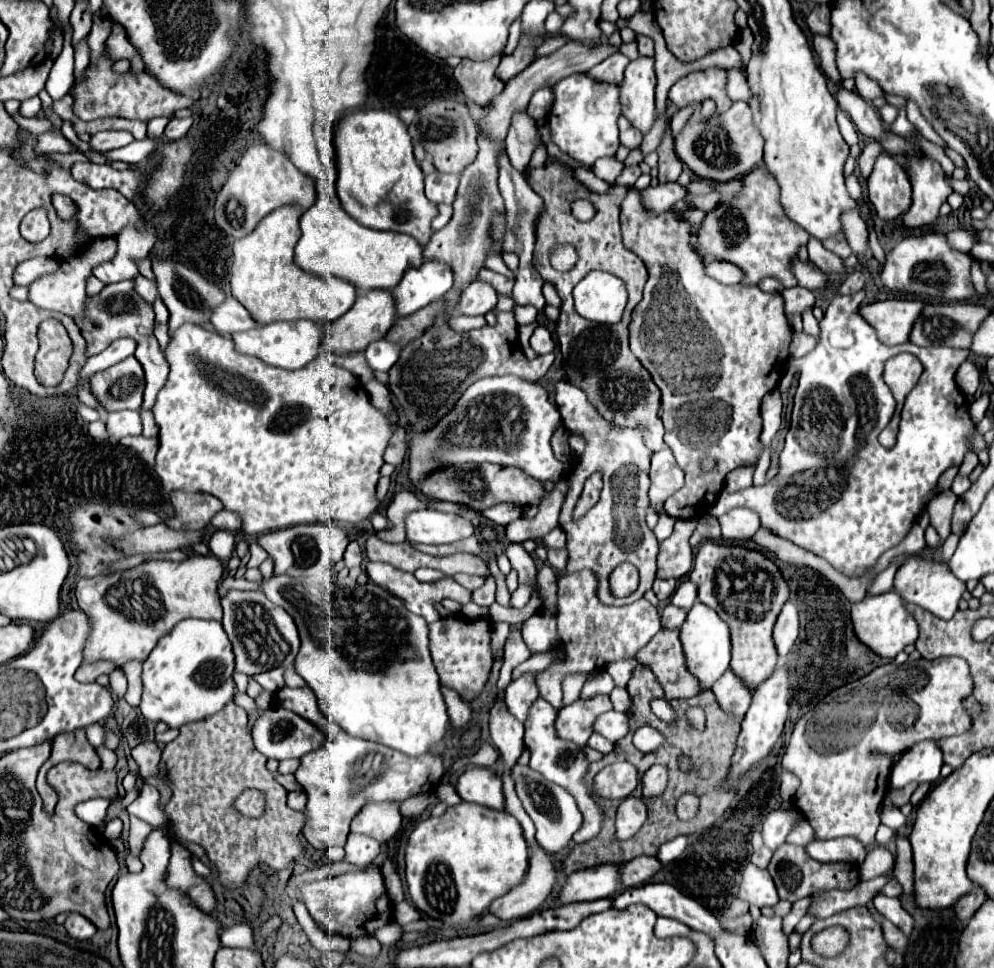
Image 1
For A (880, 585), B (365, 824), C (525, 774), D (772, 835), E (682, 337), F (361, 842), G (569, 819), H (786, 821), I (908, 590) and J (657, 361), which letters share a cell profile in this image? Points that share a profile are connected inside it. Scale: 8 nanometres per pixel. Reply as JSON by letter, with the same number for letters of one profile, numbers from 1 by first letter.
{"A":1,"B":2,"C":3,"D":4,"E":5,"F":6,"G":3,"H":4,"I":7,"J":5}

